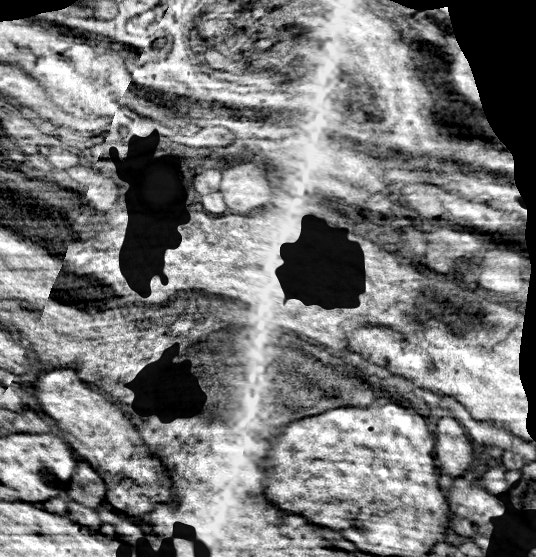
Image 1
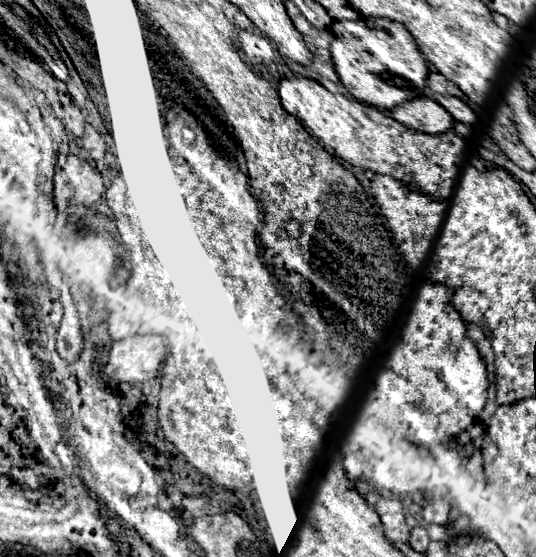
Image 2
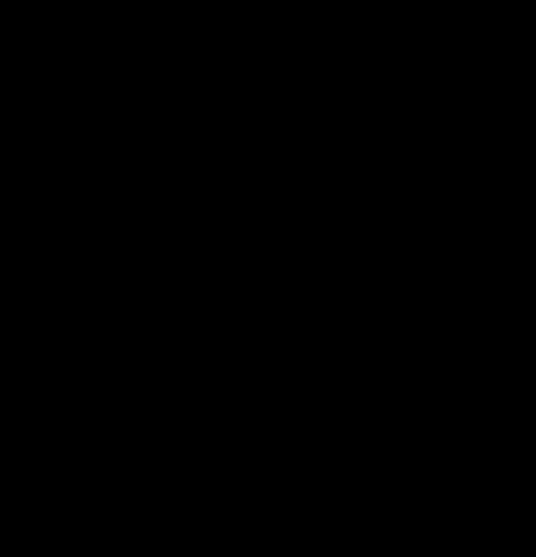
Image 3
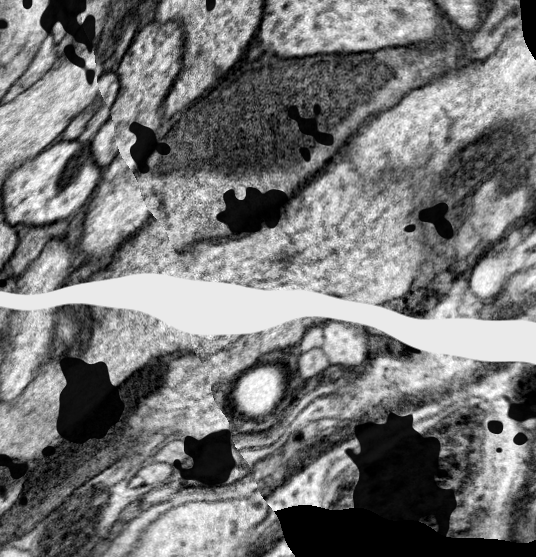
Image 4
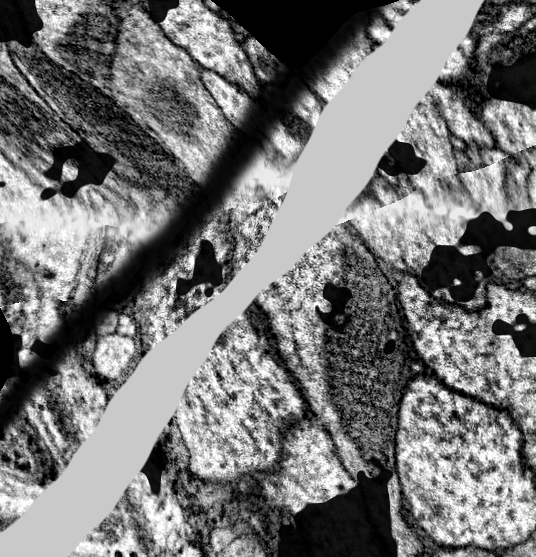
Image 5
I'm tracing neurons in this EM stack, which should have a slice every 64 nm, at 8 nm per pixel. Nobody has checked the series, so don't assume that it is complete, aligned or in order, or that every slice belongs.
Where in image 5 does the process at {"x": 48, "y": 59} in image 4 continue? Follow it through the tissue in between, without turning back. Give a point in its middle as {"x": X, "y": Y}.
{"x": 454, "y": 105}

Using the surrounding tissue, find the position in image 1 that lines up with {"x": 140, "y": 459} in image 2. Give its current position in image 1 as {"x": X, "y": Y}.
{"x": 345, "y": 197}

